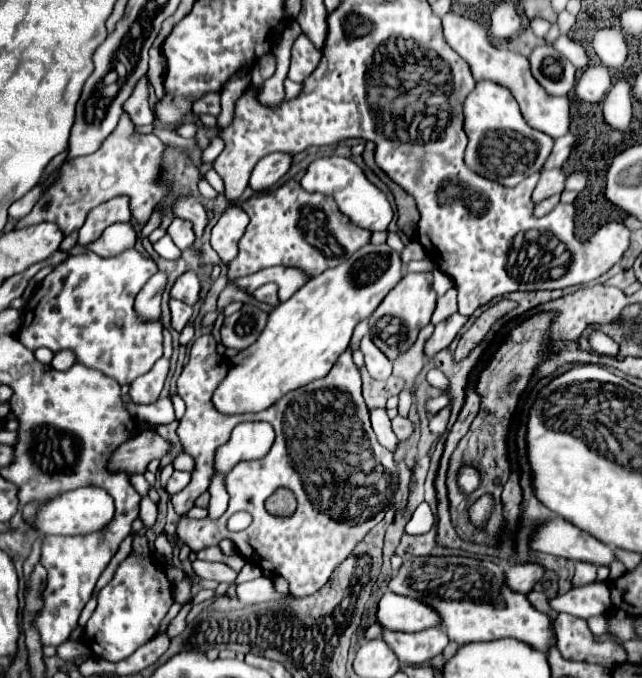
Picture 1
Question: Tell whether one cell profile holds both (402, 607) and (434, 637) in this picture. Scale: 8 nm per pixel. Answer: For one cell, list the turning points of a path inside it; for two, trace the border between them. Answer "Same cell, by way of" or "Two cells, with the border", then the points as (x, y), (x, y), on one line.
Two cells, with the border (383, 632), (397, 631), (413, 633), (423, 631), (424, 629), (429, 629), (430, 627), (439, 626)

